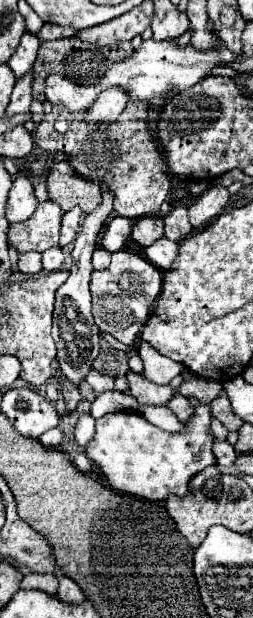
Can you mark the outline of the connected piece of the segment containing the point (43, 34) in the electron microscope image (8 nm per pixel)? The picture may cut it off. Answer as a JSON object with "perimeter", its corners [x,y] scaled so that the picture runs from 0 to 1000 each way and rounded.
{"perimeter":[[[178,37],[150,55],[150,61],[162,68],[221,65],[237,61],[277,61],[312,49],[296,49],[277,42],[241,44],[229,40]]]}

